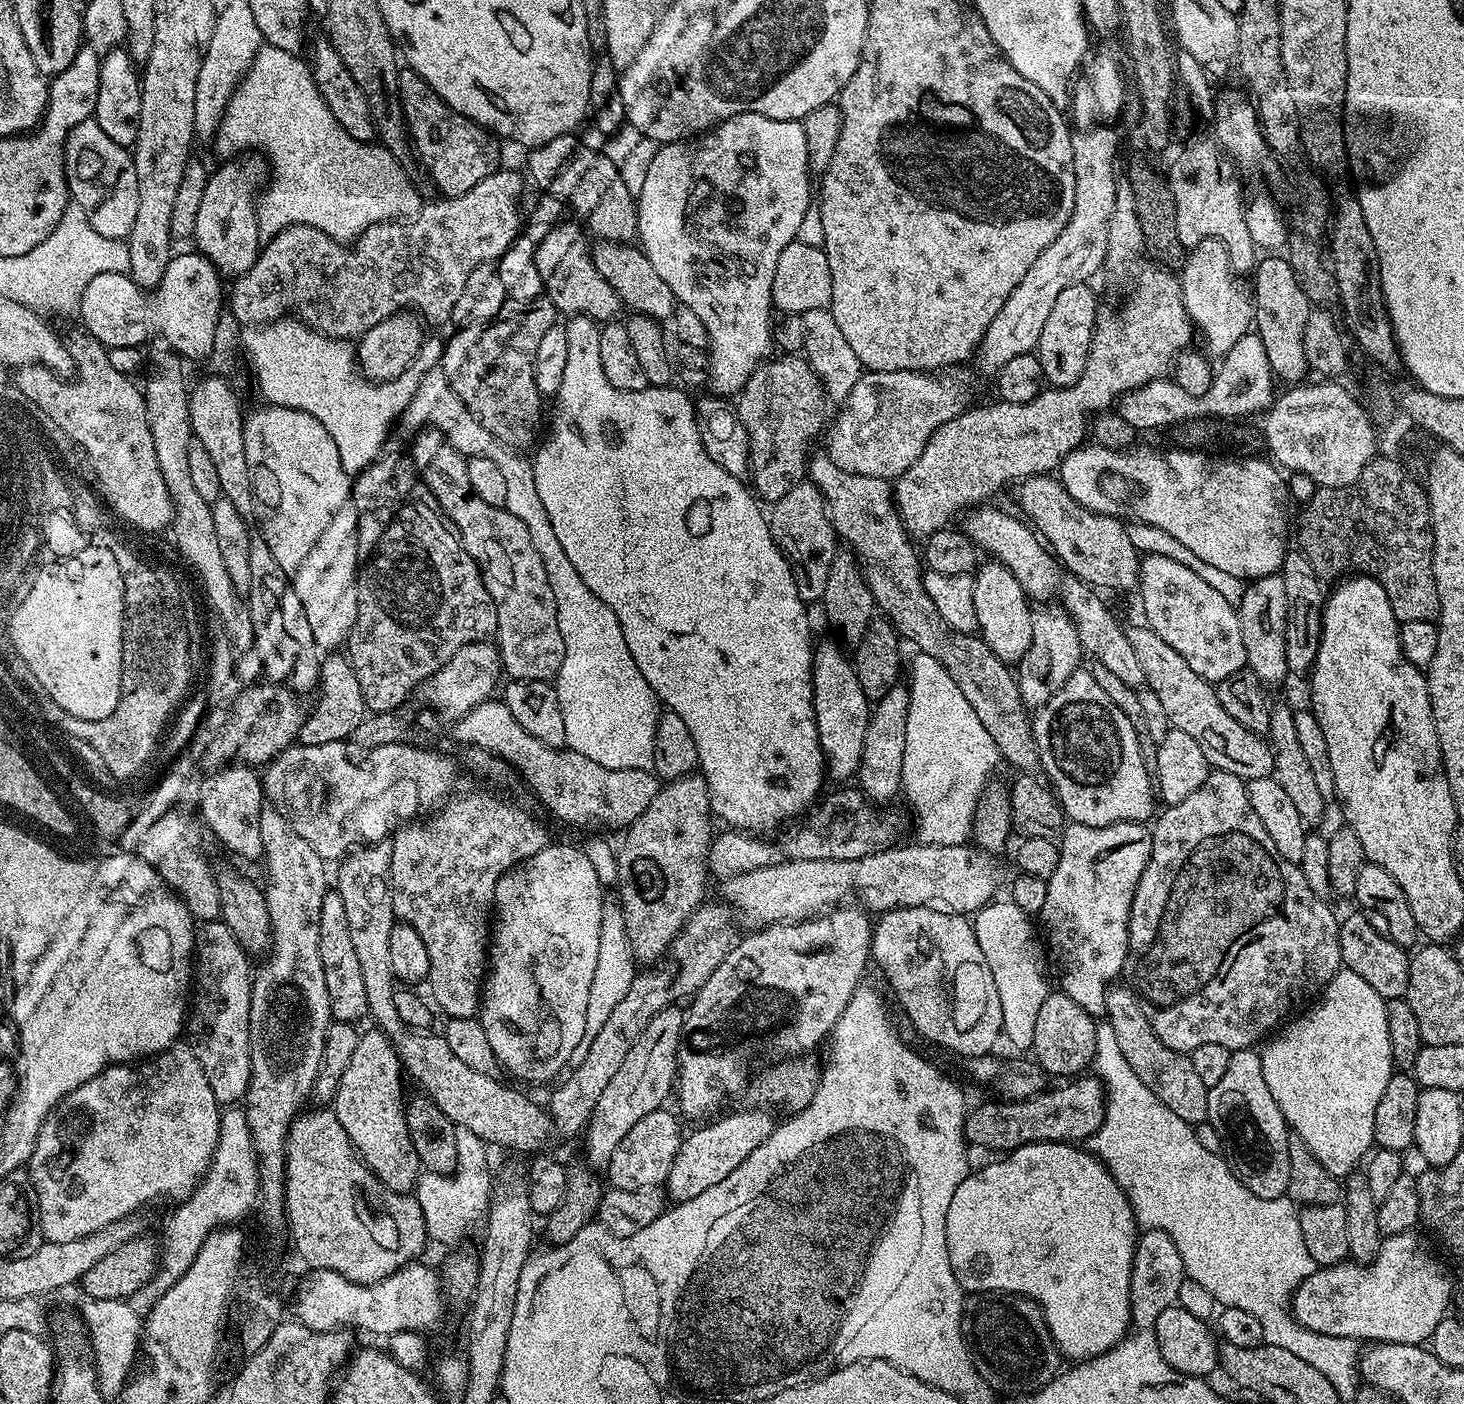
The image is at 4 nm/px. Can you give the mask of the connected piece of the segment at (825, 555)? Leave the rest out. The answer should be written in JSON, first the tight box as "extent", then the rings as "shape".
{"extent":[771,482,838,602],"shape":[[[798,482],[783,498],[775,501],[771,508],[772,537],[796,573],[798,594],[806,602],[823,601],[826,578],[830,578],[830,566],[834,566],[838,551],[838,537],[832,530],[832,518],[823,494],[811,482]]]}

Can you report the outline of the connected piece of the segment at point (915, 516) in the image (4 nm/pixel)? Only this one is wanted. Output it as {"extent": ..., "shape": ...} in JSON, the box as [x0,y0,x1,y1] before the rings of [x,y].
{"extent":[894,266,1194,538],"shape":[[[1163,266],[1155,267],[1149,272],[1139,273],[1140,281],[1129,294],[1128,301],[1121,306],[1120,312],[1097,315],[1092,345],[1078,382],[1069,388],[1045,387],[1028,404],[1000,400],[996,404],[984,404],[981,408],[969,407],[961,416],[950,418],[950,422],[934,430],[930,442],[926,442],[926,450],[918,454],[918,462],[914,462],[910,470],[894,481],[896,508],[909,537],[927,538],[949,527],[953,523],[952,516],[959,517],[965,510],[983,505],[987,501],[984,499],[994,495],[1003,484],[1015,485],[1030,476],[1055,473],[1060,463],[1085,443],[1093,417],[1109,411],[1125,392],[1167,377],[1173,371],[1176,355],[1191,345],[1188,343],[1192,340],[1192,332],[1194,336],[1194,325],[1182,302],[1179,275]]]}

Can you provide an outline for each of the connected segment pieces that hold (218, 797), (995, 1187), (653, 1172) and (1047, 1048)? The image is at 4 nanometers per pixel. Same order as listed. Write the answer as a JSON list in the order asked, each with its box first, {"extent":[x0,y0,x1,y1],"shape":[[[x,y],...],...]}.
[{"extent":[198,762,266,857],"shape":[[[243,762],[221,766],[209,771],[201,779],[199,792],[198,816],[206,828],[208,823],[207,831],[212,831],[236,856],[263,857],[262,830],[258,830],[258,818],[266,807],[266,801],[264,786],[257,769]]]},{"extent":[946,1142,1138,1362],"shape":[[[1034,1142],[1022,1144],[1011,1152],[996,1158],[993,1164],[985,1168],[969,1171],[968,1176],[954,1190],[954,1198],[950,1198],[950,1210],[946,1210],[946,1246],[950,1254],[950,1266],[954,1270],[954,1278],[958,1278],[961,1288],[968,1294],[982,1292],[1010,1292],[1018,1296],[1026,1296],[1035,1300],[1044,1312],[1048,1329],[1056,1347],[1065,1357],[1076,1352],[1076,1360],[1083,1362],[1101,1356],[1123,1340],[1132,1323],[1130,1310],[1130,1278],[1132,1263],[1136,1253],[1138,1225],[1136,1215],[1132,1212],[1126,1194],[1118,1186],[1118,1182],[1108,1172],[1108,1167],[1093,1156],[1091,1152],[1075,1144],[1059,1144],[1058,1142]]]},{"extent":[606,1107,682,1190],"shape":[[[663,1107],[646,1114],[646,1118],[636,1123],[634,1130],[630,1130],[630,1134],[618,1142],[612,1163],[606,1169],[606,1175],[612,1179],[611,1187],[618,1190],[642,1190],[661,1187],[667,1181],[670,1166],[674,1166],[674,1154],[678,1154],[682,1139],[681,1121],[675,1111],[668,1111],[667,1107]]]},{"extent":[1030,990,1097,1078],"shape":[[[1059,990],[1049,991],[1046,1002],[1042,1002],[1042,1010],[1038,1010],[1038,1022],[1034,1026],[1034,1042],[1030,1049],[1034,1060],[1039,1064],[1042,1071],[1046,1072],[1049,1077],[1064,1076],[1060,1078],[1072,1078],[1077,1074],[1083,1073],[1084,1068],[1093,1063],[1096,1058],[1096,1026],[1097,1021],[1070,998]]]}]

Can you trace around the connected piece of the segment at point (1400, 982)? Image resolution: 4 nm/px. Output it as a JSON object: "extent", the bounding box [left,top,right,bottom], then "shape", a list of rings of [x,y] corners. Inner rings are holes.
{"extent":[1340,911,1410,1002],"shape":[[[1355,911],[1340,920],[1341,965],[1347,971],[1358,974],[1358,978],[1363,978],[1386,1002],[1407,997],[1410,982],[1409,953],[1395,944],[1379,927],[1376,929],[1363,911]]]}

